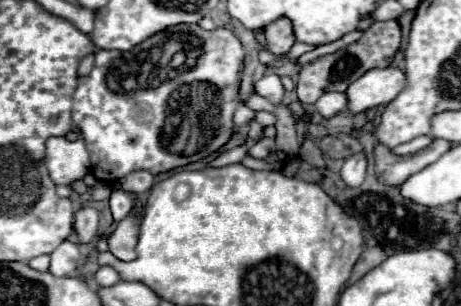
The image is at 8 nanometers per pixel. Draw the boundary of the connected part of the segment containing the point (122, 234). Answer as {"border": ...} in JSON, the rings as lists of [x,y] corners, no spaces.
{"border":[[[137,200],[131,208],[131,212],[117,224],[117,228],[111,232],[111,236],[107,238],[107,246],[109,252],[123,262],[131,262],[137,258],[135,246],[139,240],[139,232],[141,232],[141,210],[143,204]]]}

